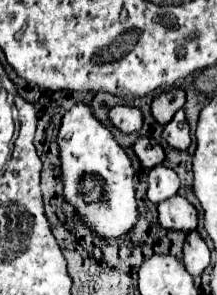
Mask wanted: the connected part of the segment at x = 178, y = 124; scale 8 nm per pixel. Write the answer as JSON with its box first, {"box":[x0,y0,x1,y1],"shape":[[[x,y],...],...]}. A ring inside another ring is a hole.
{"box":[162,109,190,151],"shape":[[[180,109],[174,119],[164,127],[164,133],[162,137],[168,141],[170,147],[174,149],[180,149],[180,151],[186,151],[190,147],[190,127],[186,123],[186,115],[184,115],[184,109]]]}

